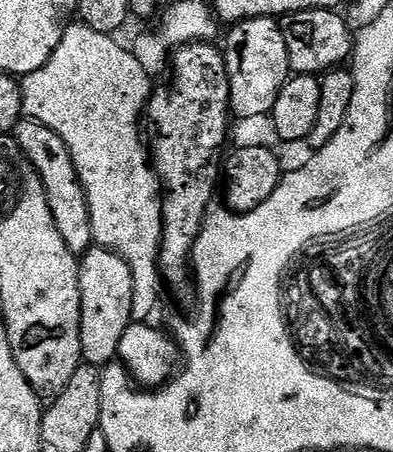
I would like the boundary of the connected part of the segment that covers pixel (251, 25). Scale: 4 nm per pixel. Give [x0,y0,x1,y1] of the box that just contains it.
[222,17,290,121]

